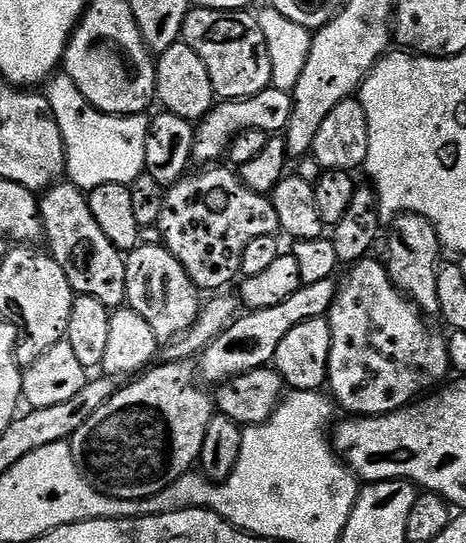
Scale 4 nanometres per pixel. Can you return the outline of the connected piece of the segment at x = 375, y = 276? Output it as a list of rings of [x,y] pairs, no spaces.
[[[366,256],[360,262],[352,263],[348,270],[349,275],[345,283],[340,283],[339,292],[327,315],[331,328],[327,390],[332,401],[346,410],[346,415],[370,418],[390,414],[420,399],[426,392],[440,387],[450,377],[446,339],[429,331],[425,323],[428,322],[426,315],[397,289],[389,278],[384,261],[376,262],[373,256]]]

